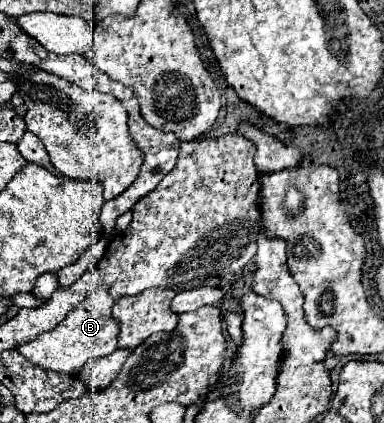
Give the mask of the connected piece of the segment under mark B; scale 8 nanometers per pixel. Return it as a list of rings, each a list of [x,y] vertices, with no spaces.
[[[99,285],[93,289],[79,307],[75,307],[55,329],[41,333],[37,339],[17,345],[17,351],[23,353],[31,363],[41,365],[51,371],[61,371],[61,373],[79,373],[83,365],[87,365],[95,357],[103,357],[115,351],[117,347],[117,335],[119,335],[119,325],[111,315],[111,309],[117,301],[111,297],[107,285]]]

